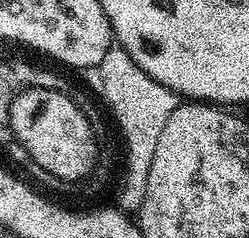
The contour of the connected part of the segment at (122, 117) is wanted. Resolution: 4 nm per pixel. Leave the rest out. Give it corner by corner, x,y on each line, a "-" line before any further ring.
111,46
108,54
104,54
96,69
98,80
102,83
102,96
126,139
124,164
134,164
134,168
152,166
152,158
156,154
156,142
160,139
160,130
164,130
164,122
172,115
172,110
179,106
179,97
168,86
156,82
121,46

